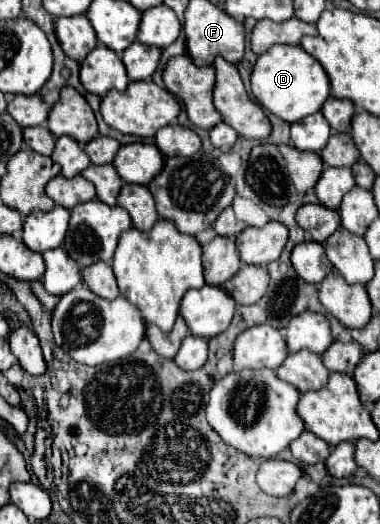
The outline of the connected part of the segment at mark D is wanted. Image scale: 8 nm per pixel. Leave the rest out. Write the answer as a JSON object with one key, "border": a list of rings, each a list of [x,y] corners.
{"border":[[[274,44],[266,54],[258,56],[254,72],[252,72],[252,94],[272,114],[280,116],[286,122],[302,120],[308,114],[314,114],[322,108],[326,98],[330,96],[330,82],[322,64],[306,54],[302,46],[290,44]]]}

